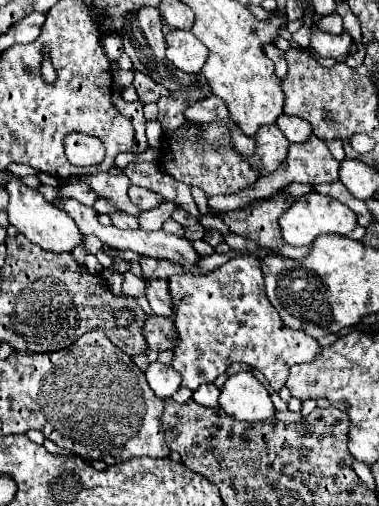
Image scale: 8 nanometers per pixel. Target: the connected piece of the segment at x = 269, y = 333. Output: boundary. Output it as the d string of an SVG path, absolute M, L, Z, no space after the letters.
M252 255L236 257L228 261L226 265L218 267L210 275L192 275L192 273L180 273L168 279L170 283L170 295L176 309L176 331L180 335L178 347L174 349L174 363L172 367L182 375L182 385L188 389L198 389L202 383L212 383L218 375L222 375L230 363L242 361L256 369L260 369L274 391L280 391L288 379L288 371L294 363L314 361L320 353L318 341L308 337L306 333L288 329L282 321L278 311L272 307L272 303L266 299L264 293L264 279L260 269L260 259Z

